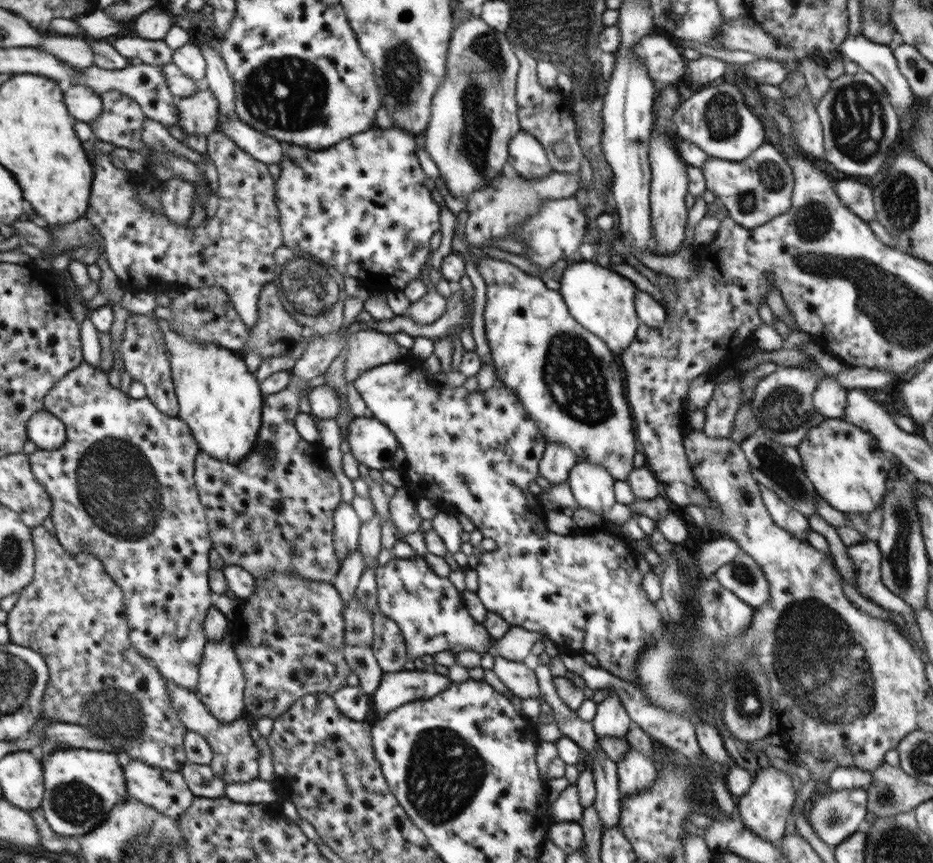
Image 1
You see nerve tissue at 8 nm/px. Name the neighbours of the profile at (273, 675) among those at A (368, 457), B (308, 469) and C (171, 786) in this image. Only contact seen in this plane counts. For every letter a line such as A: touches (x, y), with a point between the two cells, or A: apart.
A: apart
B: touches (297, 575)
C: apart

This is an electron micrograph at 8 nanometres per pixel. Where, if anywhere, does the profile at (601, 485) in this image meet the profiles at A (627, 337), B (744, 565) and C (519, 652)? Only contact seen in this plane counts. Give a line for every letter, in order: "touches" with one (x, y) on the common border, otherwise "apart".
A: apart
B: apart
C: apart

